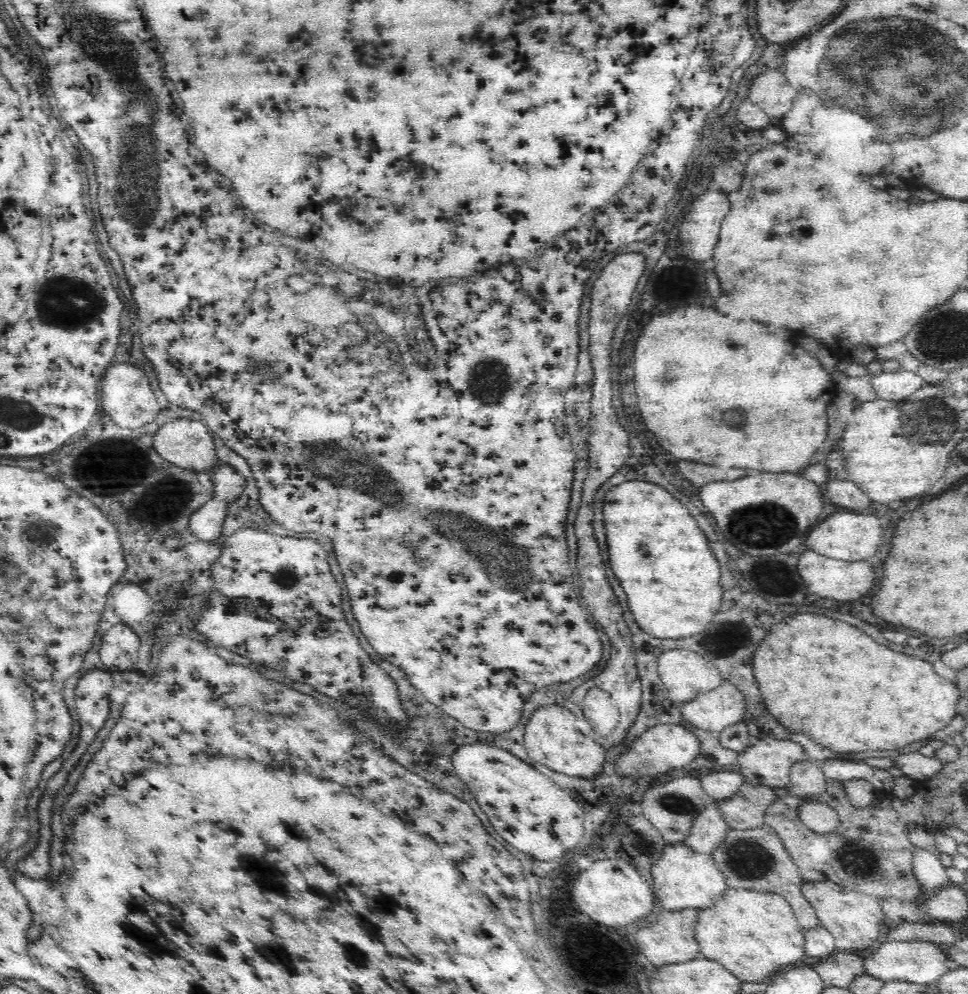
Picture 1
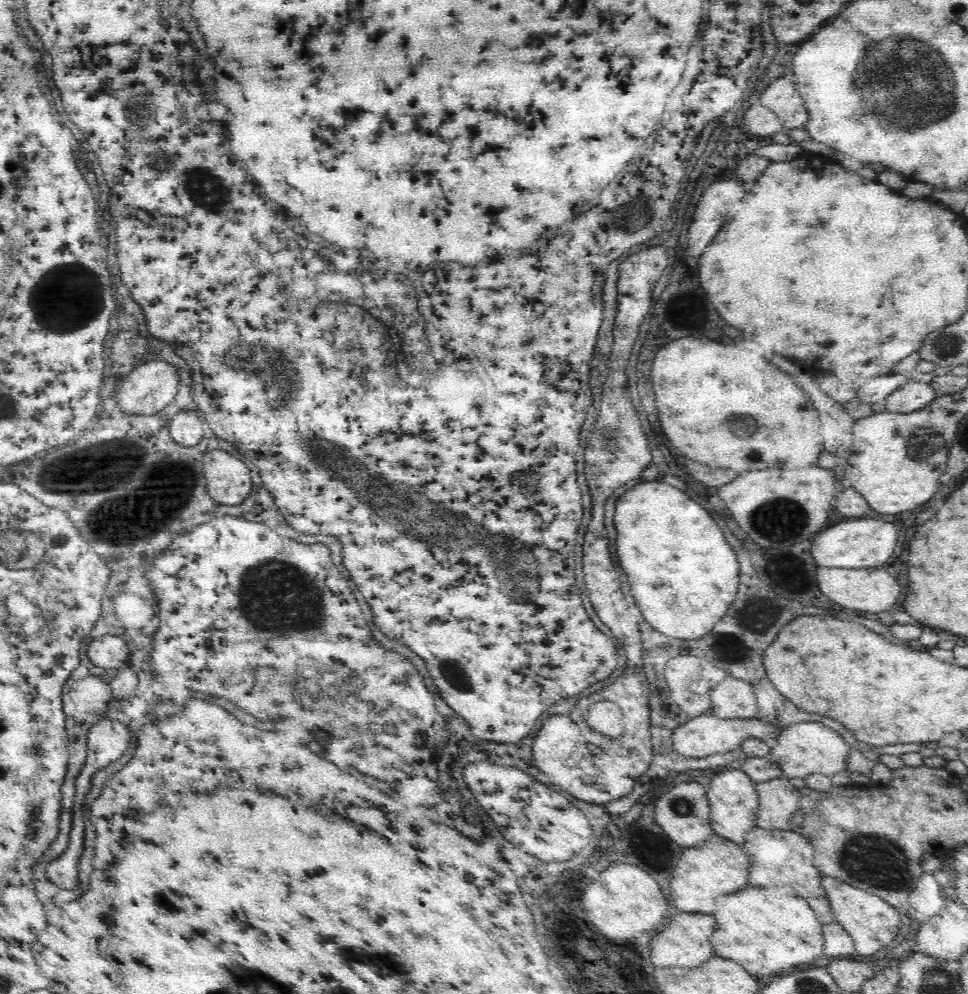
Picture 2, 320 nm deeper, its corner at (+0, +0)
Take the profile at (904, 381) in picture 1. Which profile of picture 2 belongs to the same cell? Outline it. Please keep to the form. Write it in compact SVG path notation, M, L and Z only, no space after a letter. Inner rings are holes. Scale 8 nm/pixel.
M908 380L885 398L885 410L906 413L926 406L936 397L935 390L928 383Z

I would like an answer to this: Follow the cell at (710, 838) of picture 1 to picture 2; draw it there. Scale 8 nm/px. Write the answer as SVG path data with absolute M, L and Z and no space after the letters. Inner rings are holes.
M737 765L730 766L728 770L716 773L711 778L707 789L707 799L711 808L709 814L711 828L716 835L740 846L743 845L745 834L755 826L755 810L757 809L755 786L756 784Z

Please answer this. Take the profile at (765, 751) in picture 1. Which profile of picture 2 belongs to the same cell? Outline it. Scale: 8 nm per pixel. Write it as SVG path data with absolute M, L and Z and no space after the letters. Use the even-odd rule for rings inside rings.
M800 722L782 729L776 736L778 744L770 749L769 756L777 764L781 776L796 780L808 778L811 774L825 774L829 777L845 771L845 760L849 746L831 728L818 722Z

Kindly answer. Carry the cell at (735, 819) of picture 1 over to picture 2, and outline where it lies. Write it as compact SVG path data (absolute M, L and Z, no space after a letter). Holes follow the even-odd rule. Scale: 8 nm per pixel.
M782 776L757 784L755 786L755 794L757 794L755 826L764 830L789 829L789 818L799 804L798 790L789 779Z

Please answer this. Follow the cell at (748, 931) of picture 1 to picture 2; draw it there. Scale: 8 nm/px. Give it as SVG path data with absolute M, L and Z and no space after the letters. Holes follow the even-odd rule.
M768 885L770 888L748 886L732 894L718 897L714 904L713 917L716 930L710 942L717 957L736 960L750 976L779 976L788 968L822 960L824 937L822 924L814 918L804 898L790 886Z

